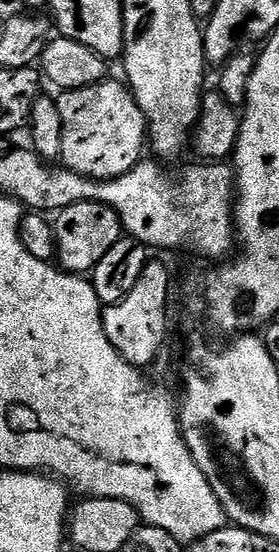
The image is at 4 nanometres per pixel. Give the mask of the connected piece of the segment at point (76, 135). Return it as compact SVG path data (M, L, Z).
M106 79L93 86L85 86L68 92L60 91L57 103L61 110L61 164L70 172L88 176L90 180L112 180L129 170L144 159L145 145L149 140L147 119L141 106L137 106L135 96L126 83Z

